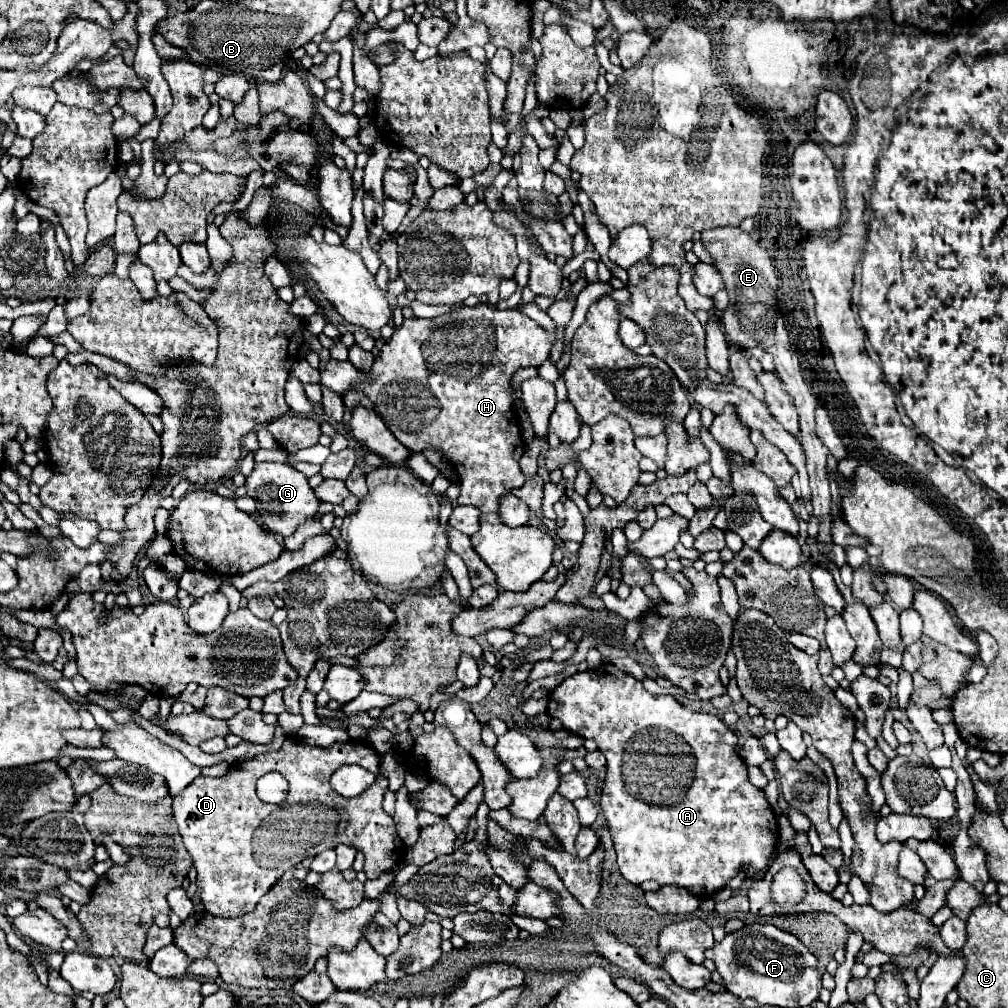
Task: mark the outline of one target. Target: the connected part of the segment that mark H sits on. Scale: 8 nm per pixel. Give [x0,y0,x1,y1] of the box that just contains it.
[318,304,554,512]

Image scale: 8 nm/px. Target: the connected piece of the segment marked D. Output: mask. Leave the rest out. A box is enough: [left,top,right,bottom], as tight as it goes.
[174,736,404,918]

